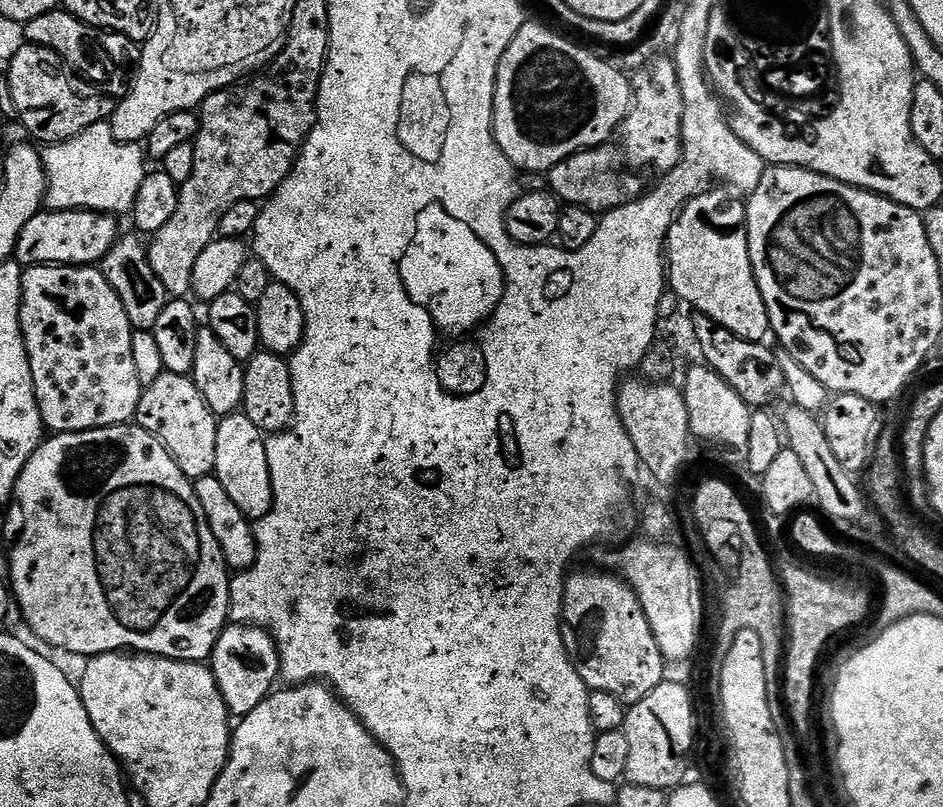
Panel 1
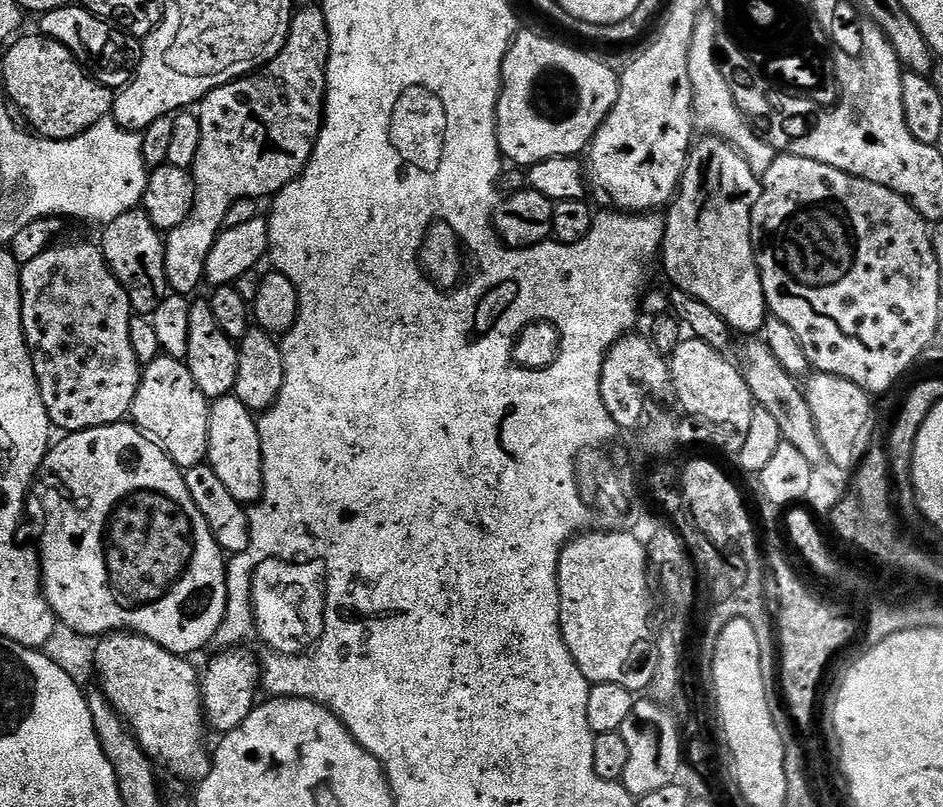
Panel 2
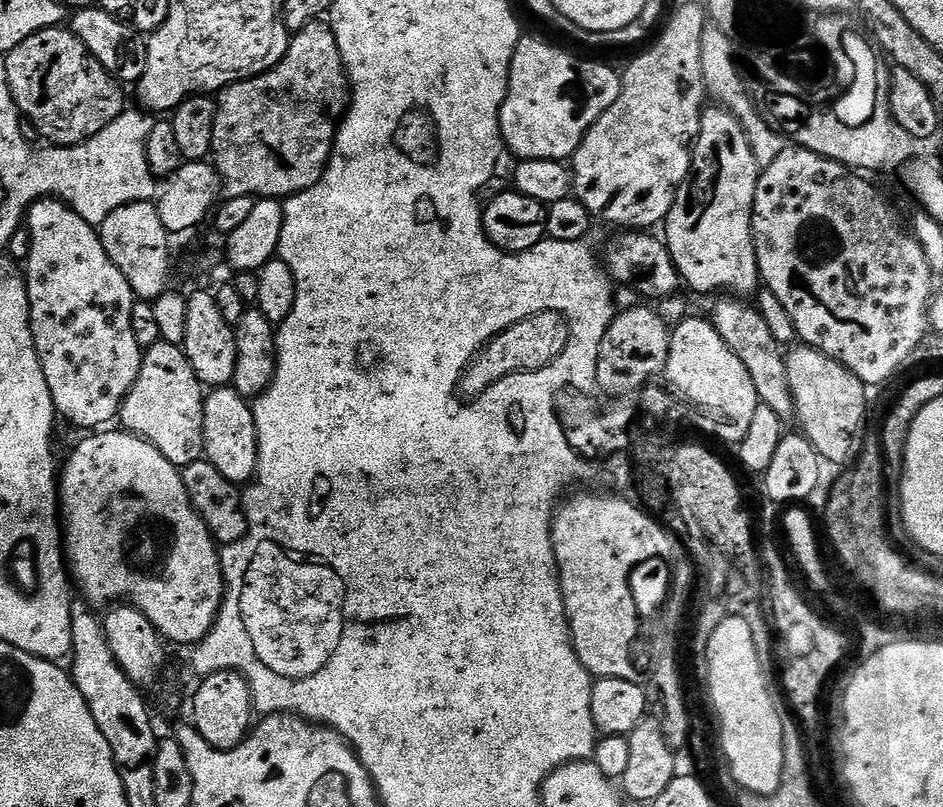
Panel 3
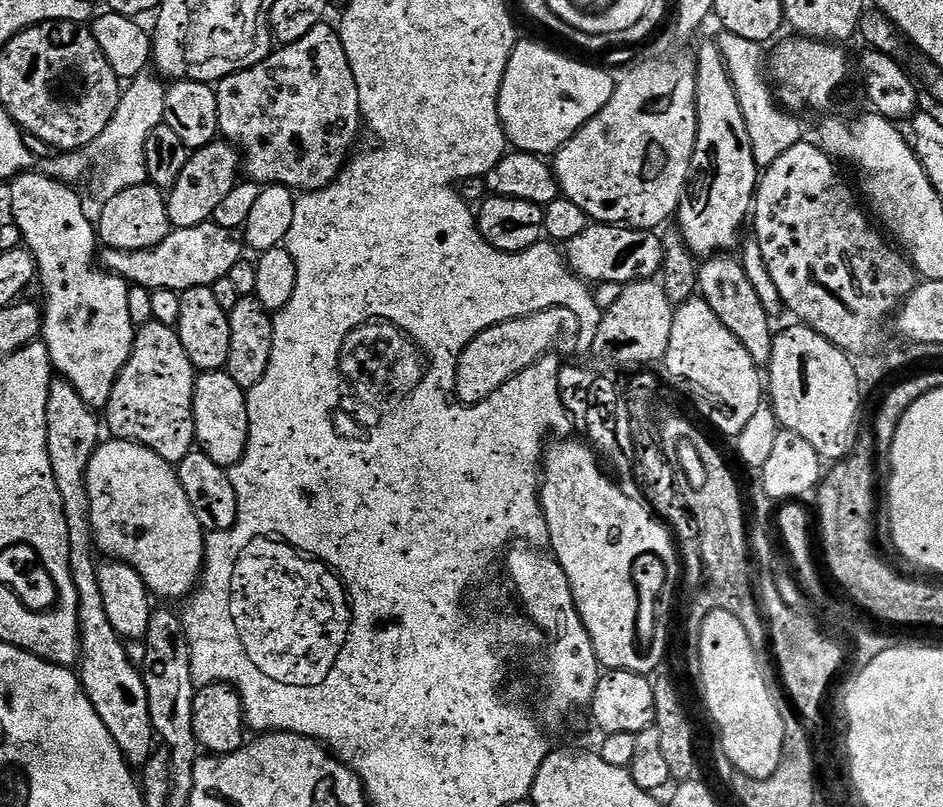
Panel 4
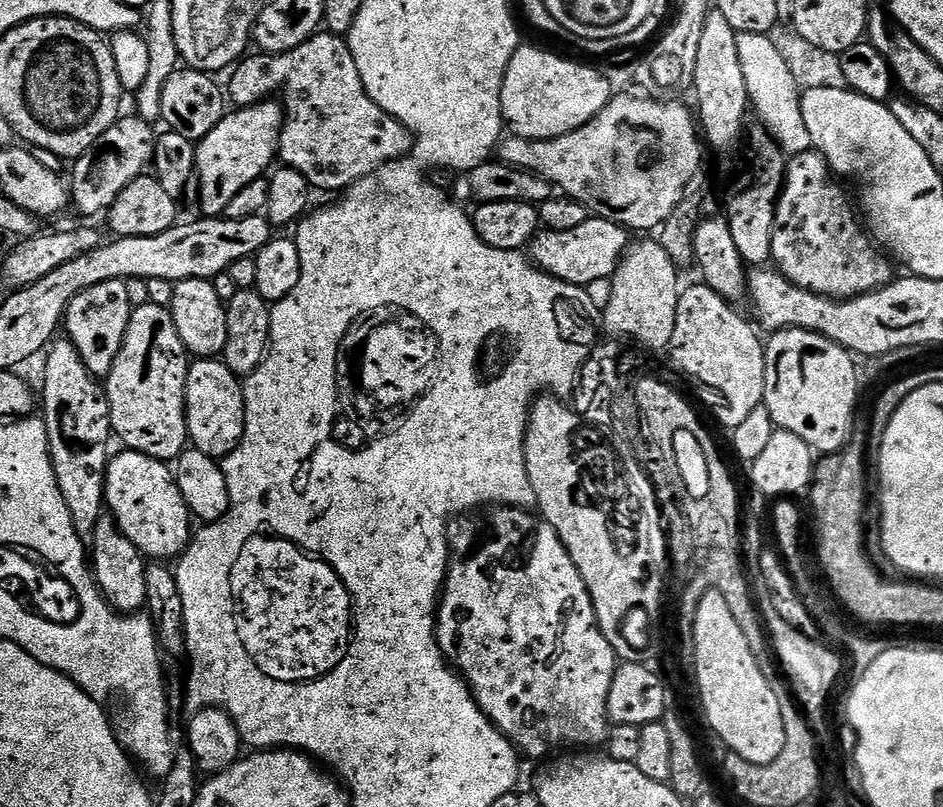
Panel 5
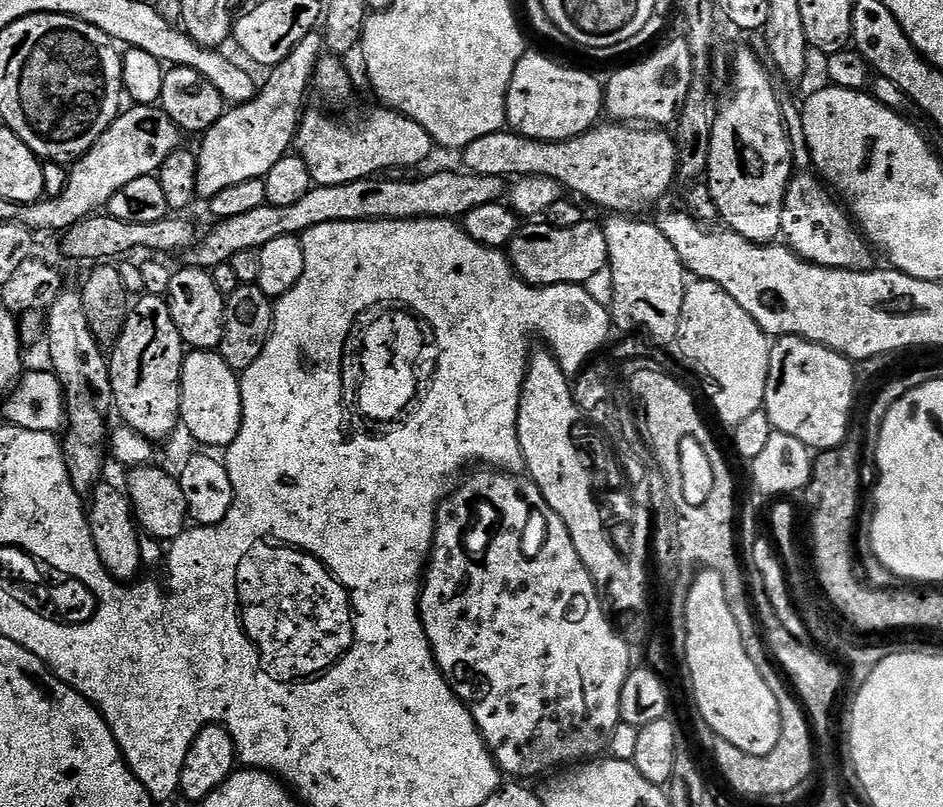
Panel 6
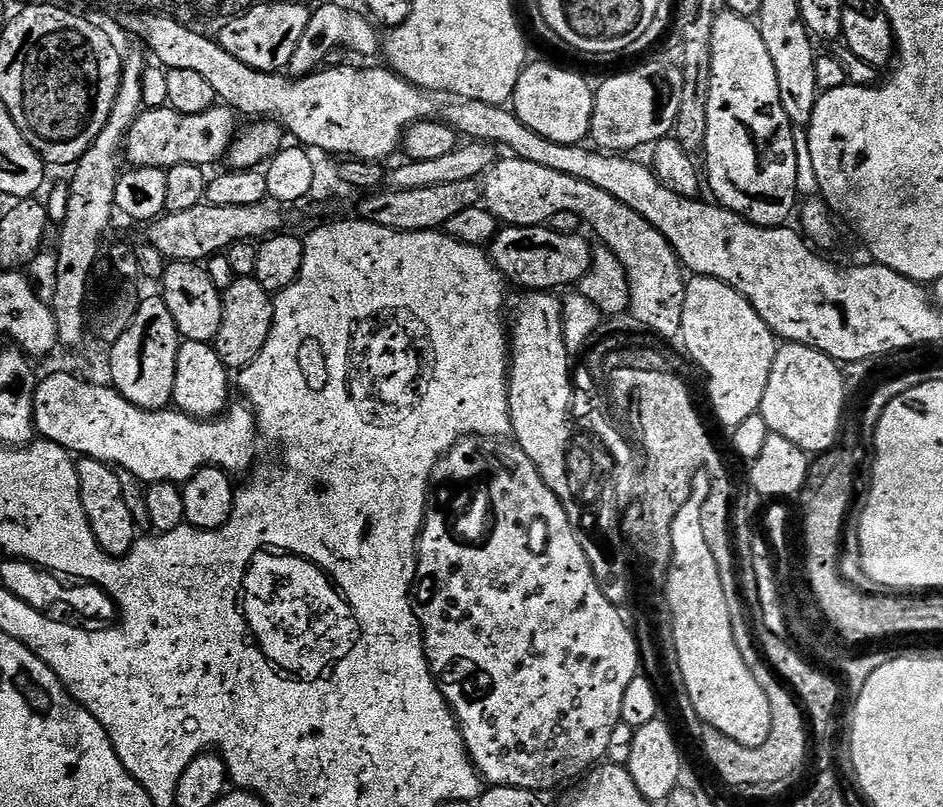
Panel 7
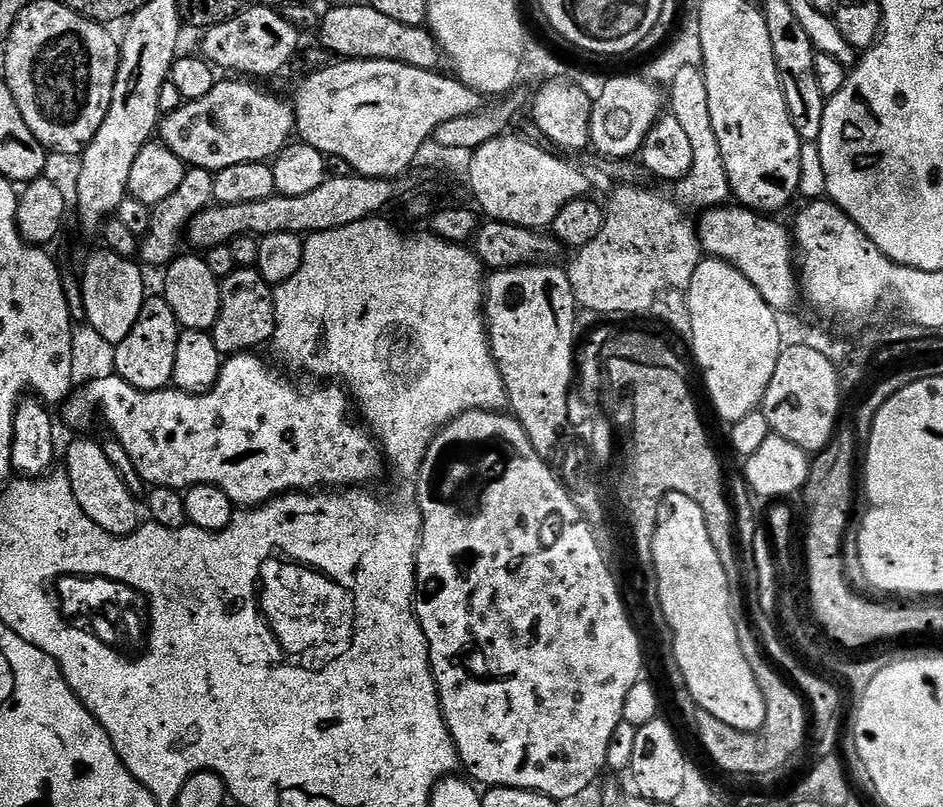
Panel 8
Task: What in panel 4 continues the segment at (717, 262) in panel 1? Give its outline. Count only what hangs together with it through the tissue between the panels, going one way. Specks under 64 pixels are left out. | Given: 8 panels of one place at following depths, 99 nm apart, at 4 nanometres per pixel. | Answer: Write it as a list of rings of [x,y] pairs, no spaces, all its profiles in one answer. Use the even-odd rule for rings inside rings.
[[[719,43],[702,45],[700,53],[695,53],[694,59],[696,61],[696,154],[694,160],[699,171],[695,173],[684,199],[681,200],[680,210],[676,213],[674,220],[693,255],[697,258],[707,258],[717,254],[731,253],[741,243],[740,231],[744,228],[744,219],[747,216],[749,219],[754,208],[758,169],[750,142],[750,130],[746,130],[746,118],[742,114],[742,106],[738,106],[736,91],[728,76],[728,70],[724,66]]]

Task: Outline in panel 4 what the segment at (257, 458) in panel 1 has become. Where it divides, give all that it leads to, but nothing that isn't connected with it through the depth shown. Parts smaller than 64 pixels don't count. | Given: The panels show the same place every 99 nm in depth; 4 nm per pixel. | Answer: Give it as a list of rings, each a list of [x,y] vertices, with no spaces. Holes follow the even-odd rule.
[[[226,370],[201,372],[196,377],[192,405],[199,451],[214,458],[218,466],[231,470],[248,445],[248,397],[245,389],[240,388]]]

